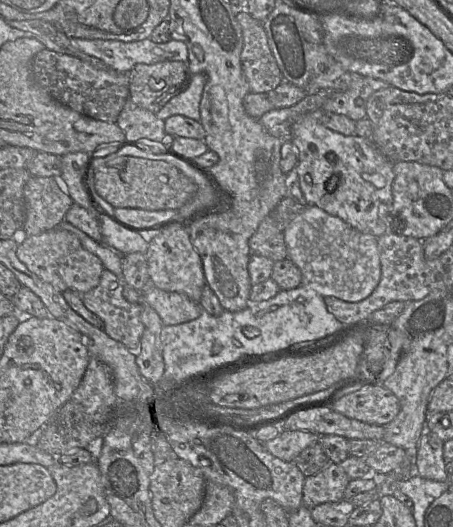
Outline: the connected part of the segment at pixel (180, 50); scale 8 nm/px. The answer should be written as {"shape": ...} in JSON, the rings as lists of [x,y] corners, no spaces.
{"shape":[[[71,38],[72,44],[88,55],[101,59],[110,69],[127,74],[136,64],[160,61],[188,61],[188,48],[183,41],[171,39],[156,43],[150,38],[125,42]]]}

